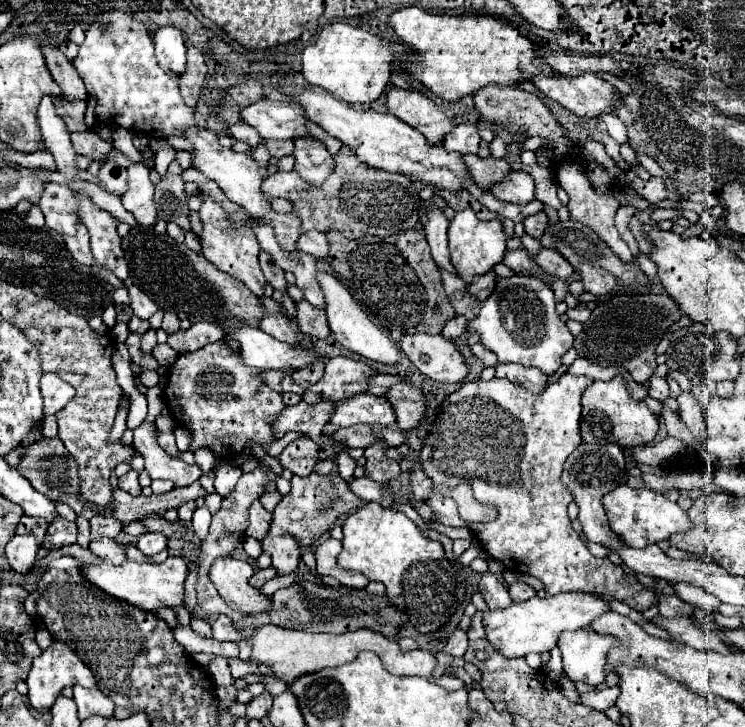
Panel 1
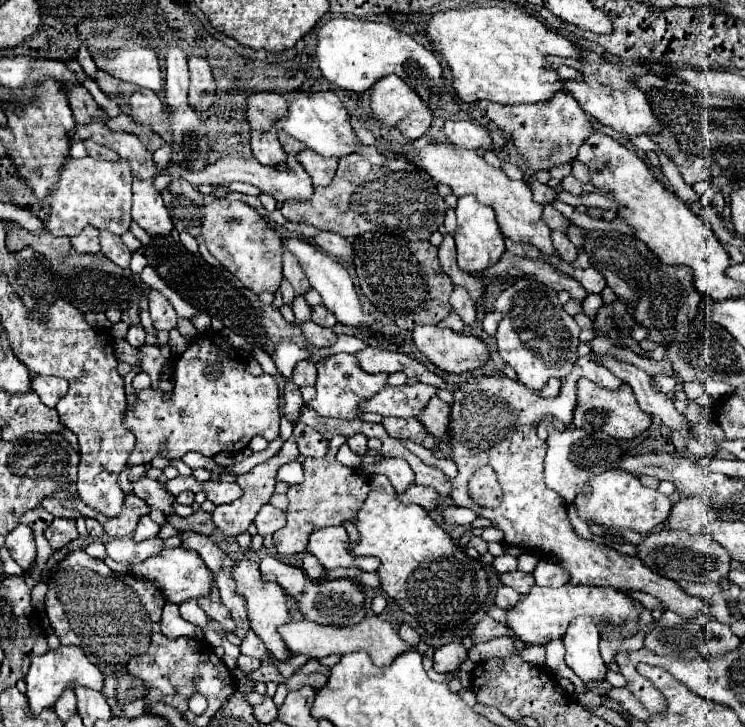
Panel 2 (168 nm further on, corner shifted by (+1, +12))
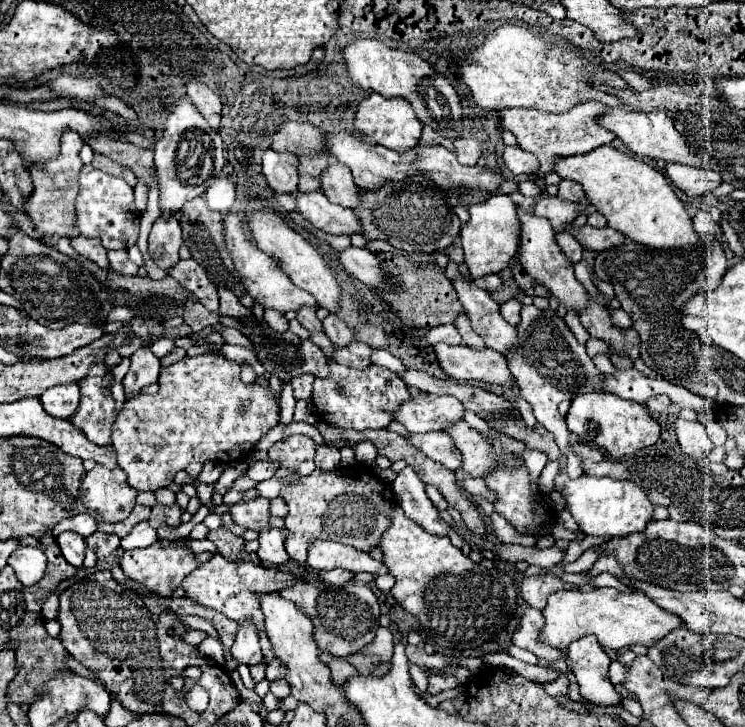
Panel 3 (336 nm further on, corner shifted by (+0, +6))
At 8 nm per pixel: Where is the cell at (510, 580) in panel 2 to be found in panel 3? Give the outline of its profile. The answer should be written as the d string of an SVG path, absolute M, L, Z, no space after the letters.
M541 574L541 576L531 576L525 578L521 582L521 596L529 602L529 606L541 610L545 608L545 602L549 598L549 594L557 592L557 590L573 590L575 586L569 582L563 582L561 578L553 576L553 574Z

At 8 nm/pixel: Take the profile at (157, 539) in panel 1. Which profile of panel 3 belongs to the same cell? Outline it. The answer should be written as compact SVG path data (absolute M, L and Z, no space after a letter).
M139 522L137 526L133 526L133 530L121 540L121 546L125 550L133 550L133 548L145 548L151 546L157 540L157 532L147 524L147 522Z

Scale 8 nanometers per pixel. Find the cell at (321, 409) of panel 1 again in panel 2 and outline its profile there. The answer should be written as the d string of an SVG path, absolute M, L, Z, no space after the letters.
M334 354L334 356L330 356L328 360L320 360L316 367L318 370L316 381L318 394L316 394L314 400L310 400L310 402L304 404L304 406L312 408L312 410L318 412L320 416L332 416L332 418L346 418L346 420L356 418L356 416L358 416L358 402L364 400L364 398L374 396L376 392L380 392L380 390L386 386L386 378L388 378L388 374L366 374L366 372L358 366L358 362L356 362L356 358L354 358L352 354Z

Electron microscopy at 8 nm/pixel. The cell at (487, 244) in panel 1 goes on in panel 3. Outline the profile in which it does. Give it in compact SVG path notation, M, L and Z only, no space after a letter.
M491 196L485 204L477 204L469 208L471 220L461 228L461 240L465 250L465 264L469 266L469 272L473 278L481 278L487 274L497 274L511 258L517 254L517 230L521 230L517 222L517 204L505 196Z

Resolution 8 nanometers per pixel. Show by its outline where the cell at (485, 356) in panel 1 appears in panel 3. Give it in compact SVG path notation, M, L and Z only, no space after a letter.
M515 298L503 302L503 304L501 304L501 316L503 316L509 324L517 326L517 322L521 320L521 302L515 300Z

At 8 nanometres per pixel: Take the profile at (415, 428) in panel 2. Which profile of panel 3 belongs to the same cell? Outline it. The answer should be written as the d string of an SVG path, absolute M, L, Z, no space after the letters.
M447 432L413 434L409 442L415 444L419 450L423 450L435 462L441 462L451 470L461 468L461 452L457 450L457 446L453 446L453 438L449 438Z

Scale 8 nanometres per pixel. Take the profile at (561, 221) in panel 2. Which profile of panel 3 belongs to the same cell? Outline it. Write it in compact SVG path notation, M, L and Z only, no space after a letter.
M569 226L567 232L571 232L571 234L581 242L581 246L591 248L591 250L595 250L595 252L601 252L601 250L613 248L613 246L619 246L619 244L623 244L623 240L625 240L625 236L623 236L621 232L617 232L617 230L609 228L609 226L605 226L605 228L583 226L583 228L579 228L579 230L575 230L573 226Z

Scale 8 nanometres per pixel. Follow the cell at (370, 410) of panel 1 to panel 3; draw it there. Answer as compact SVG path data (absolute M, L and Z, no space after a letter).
M421 392L419 396L403 402L395 414L395 420L401 422L409 432L433 432L447 430L453 422L463 420L465 406L453 396L435 396Z

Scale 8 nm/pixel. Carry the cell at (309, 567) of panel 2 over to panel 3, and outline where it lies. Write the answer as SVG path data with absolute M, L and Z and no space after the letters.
M331 570L331 572L323 572L321 574L321 580L325 582L325 584L333 584L333 586L341 586L341 584L347 584L347 582L351 582L353 580L353 572L349 572L349 570Z

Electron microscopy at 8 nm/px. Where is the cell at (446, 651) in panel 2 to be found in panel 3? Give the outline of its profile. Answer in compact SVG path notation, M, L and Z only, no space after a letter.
M435 674L429 678L429 688L427 692L429 694L439 694L443 690L451 690L451 688L457 688L457 680L453 676L447 676L447 674Z

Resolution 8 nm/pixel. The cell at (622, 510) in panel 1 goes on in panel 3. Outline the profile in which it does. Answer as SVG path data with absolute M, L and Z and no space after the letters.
M559 472L555 476L555 490L565 494L567 510L579 524L581 532L589 536L625 538L633 532L645 530L647 522L653 520L653 504L647 500L647 494L629 480L613 480L609 476L593 478L587 474L569 478L565 472Z

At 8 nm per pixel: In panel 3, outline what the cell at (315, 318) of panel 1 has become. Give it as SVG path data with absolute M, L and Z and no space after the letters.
M331 314L331 316L327 316L325 320L323 320L323 330L325 330L325 334L329 336L329 340L333 342L333 344L337 344L337 346L349 346L349 342L355 342L355 338L353 338L353 332L345 326L345 322L341 320L341 318L337 318L335 314Z

